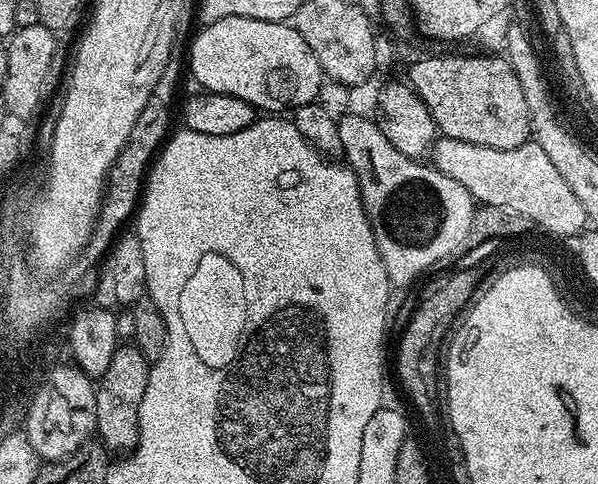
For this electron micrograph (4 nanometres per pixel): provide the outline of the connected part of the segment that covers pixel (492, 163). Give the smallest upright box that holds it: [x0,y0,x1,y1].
[430,136,571,233]

